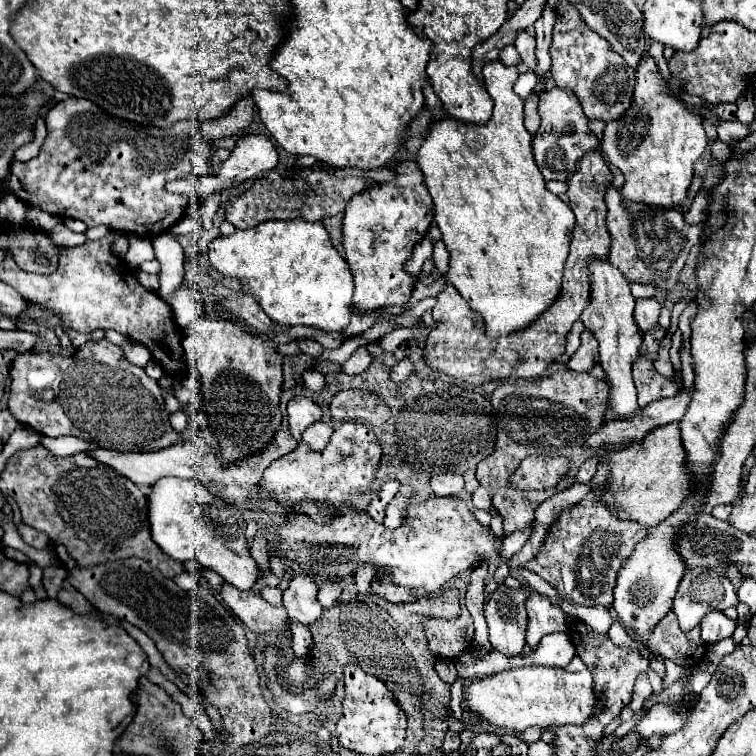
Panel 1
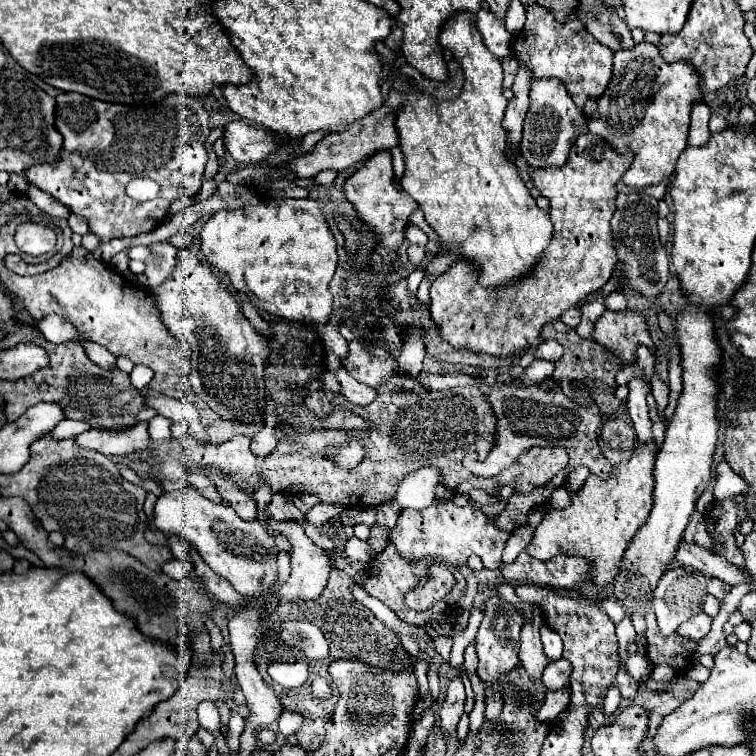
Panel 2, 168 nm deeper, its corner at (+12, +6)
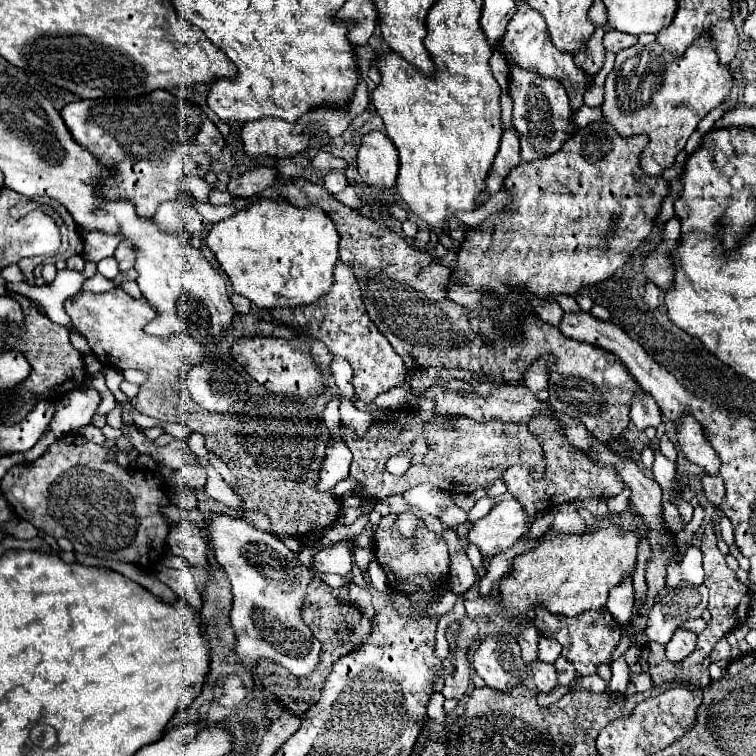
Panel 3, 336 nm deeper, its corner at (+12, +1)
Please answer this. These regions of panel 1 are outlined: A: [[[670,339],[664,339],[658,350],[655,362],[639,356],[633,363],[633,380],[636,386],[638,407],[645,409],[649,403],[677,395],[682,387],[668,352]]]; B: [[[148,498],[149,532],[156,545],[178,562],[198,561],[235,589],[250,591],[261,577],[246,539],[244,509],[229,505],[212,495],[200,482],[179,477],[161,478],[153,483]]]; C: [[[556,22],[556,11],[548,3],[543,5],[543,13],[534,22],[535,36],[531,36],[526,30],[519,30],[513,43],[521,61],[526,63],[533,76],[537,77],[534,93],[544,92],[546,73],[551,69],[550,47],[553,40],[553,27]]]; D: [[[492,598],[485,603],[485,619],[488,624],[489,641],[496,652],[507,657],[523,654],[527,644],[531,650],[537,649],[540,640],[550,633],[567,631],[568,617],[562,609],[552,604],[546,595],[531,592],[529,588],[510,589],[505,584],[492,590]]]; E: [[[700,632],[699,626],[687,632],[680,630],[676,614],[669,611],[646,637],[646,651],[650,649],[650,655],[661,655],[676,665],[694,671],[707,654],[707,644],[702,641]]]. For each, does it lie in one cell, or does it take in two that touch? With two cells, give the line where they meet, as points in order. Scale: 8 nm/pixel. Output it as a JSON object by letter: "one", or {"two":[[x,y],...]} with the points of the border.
{"A":{"two":[[653,362],[653,366],[664,376],[671,379],[677,376]]},"B":"one","C":{"two":[[535,36],[534,53],[536,60],[533,72]]},"D":{"two":[[531,592],[525,598],[527,624],[524,640],[527,643]]},"E":"one"}

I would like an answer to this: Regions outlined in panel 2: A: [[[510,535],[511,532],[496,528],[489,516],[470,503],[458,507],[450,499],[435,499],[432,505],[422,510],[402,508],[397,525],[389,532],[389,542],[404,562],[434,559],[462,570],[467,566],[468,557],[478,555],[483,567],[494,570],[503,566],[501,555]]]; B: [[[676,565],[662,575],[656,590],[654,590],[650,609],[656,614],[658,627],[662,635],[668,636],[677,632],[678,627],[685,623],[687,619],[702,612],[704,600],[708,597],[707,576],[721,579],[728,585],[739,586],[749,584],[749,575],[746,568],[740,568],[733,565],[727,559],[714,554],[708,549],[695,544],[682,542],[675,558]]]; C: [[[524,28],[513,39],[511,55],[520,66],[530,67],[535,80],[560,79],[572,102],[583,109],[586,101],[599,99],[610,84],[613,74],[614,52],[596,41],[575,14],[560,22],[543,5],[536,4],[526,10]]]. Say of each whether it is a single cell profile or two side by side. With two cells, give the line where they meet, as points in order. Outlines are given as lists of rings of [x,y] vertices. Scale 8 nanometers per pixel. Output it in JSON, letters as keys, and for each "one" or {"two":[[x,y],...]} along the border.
{"A":"one","B":{"two":[[676,565],[694,566],[706,576]]},"C":"one"}

